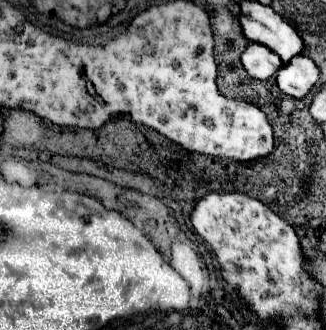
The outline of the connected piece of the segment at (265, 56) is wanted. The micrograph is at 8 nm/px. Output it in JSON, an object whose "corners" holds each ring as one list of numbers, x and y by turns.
{"corners":[[249,43,249,47,241,55,241,63,249,77,253,79,269,79,281,67,281,59,269,47,259,43]]}

